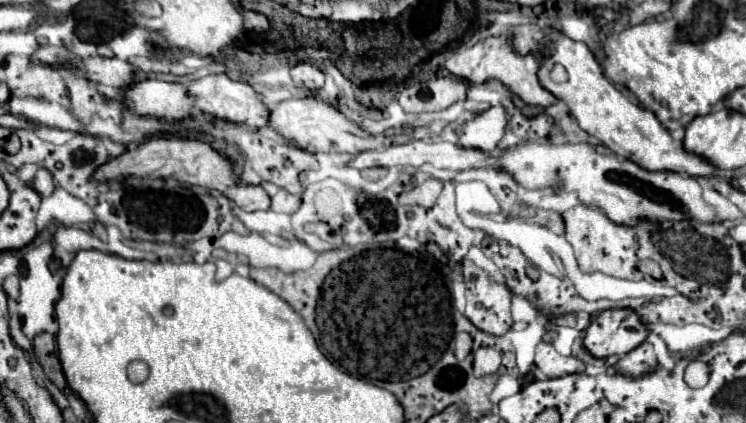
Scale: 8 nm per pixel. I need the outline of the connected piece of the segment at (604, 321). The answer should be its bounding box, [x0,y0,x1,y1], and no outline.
[584,307,650,359]

